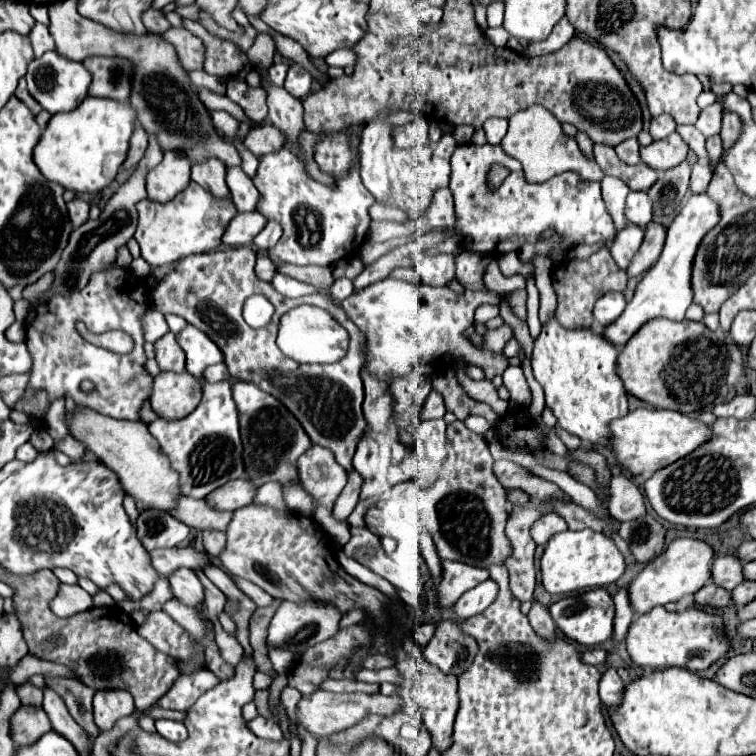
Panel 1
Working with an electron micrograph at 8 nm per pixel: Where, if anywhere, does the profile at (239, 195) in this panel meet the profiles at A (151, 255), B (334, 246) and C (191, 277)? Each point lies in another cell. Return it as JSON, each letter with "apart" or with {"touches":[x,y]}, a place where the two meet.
{"A":{"touches":[234,204]},"B":{"touches":[258,193]},"C":"apart"}

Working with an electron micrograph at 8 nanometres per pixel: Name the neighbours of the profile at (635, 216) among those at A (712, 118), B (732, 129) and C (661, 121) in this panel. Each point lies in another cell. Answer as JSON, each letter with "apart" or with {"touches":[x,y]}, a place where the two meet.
{"A":"apart","B":"apart","C":"apart"}

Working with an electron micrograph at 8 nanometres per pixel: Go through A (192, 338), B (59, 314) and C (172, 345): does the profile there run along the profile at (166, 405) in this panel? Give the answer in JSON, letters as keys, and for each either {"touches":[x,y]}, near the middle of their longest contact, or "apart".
{"A":{"touches":[192,374]},"B":{"touches":[151,389]},"C":{"touches":[173,371]}}

